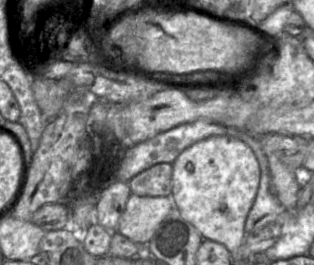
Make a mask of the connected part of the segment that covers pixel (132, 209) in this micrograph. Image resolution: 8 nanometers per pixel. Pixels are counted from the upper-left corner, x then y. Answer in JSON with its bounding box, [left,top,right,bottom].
[116,193,174,244]

